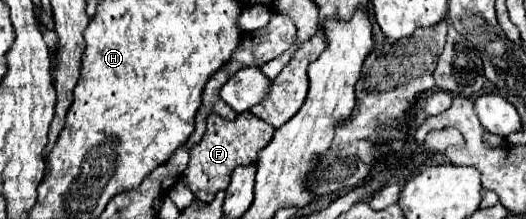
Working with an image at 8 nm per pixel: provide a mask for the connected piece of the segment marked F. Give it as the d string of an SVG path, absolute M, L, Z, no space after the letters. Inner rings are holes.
M250 111L240 113L234 121L224 121L220 115L210 115L206 133L202 141L190 149L190 163L184 169L182 181L190 187L194 197L200 201L212 201L216 191L226 189L230 183L230 175L238 165L252 165L258 159L258 153L272 141L274 127L254 117Z

